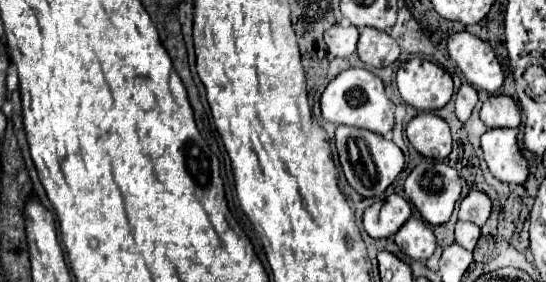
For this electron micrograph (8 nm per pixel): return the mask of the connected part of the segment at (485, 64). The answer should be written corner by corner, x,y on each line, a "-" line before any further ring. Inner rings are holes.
464,30
448,38
448,54
472,86
486,92
500,90
504,82
504,72
488,42

